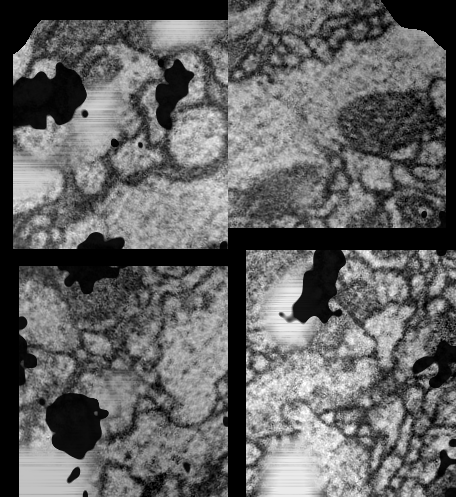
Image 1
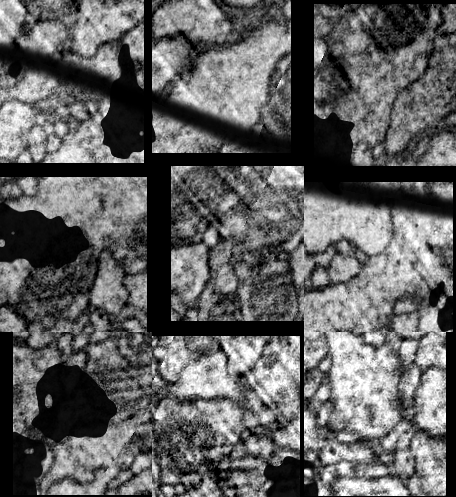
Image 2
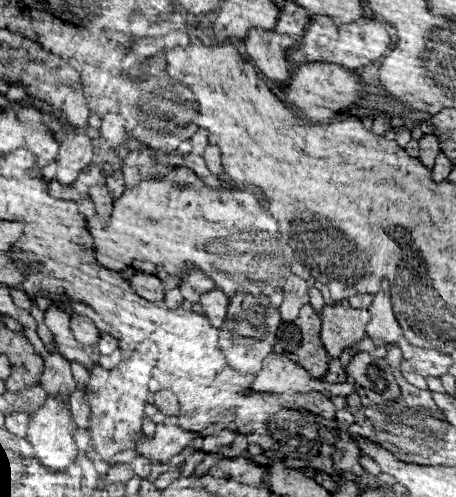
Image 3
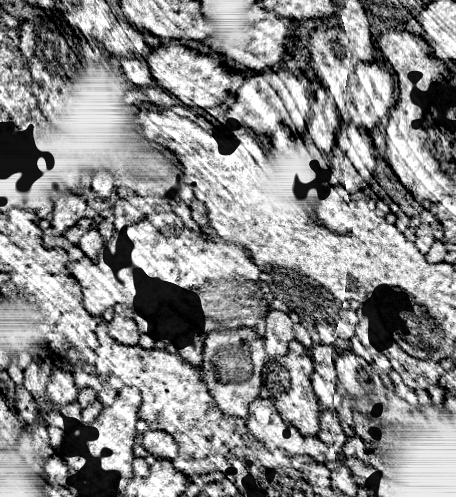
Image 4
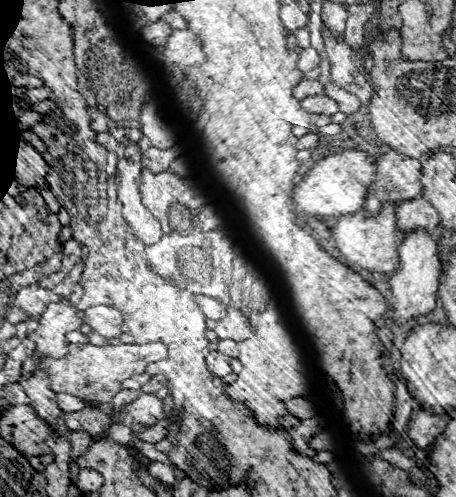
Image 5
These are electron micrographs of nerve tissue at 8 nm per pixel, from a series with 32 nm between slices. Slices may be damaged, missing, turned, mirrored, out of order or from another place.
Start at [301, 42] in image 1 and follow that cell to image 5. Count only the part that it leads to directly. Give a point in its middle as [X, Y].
[317, 103]

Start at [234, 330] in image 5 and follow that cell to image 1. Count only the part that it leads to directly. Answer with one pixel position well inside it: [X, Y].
[261, 340]

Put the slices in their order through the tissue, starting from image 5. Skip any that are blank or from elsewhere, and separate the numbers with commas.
5, 4, 3, 2, 1

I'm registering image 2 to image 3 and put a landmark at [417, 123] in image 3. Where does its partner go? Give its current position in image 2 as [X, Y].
[46, 115]

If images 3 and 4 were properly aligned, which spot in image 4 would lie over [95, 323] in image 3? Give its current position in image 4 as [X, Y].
[74, 376]

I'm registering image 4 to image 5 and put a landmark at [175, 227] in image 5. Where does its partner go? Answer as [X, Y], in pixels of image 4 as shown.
[268, 383]

